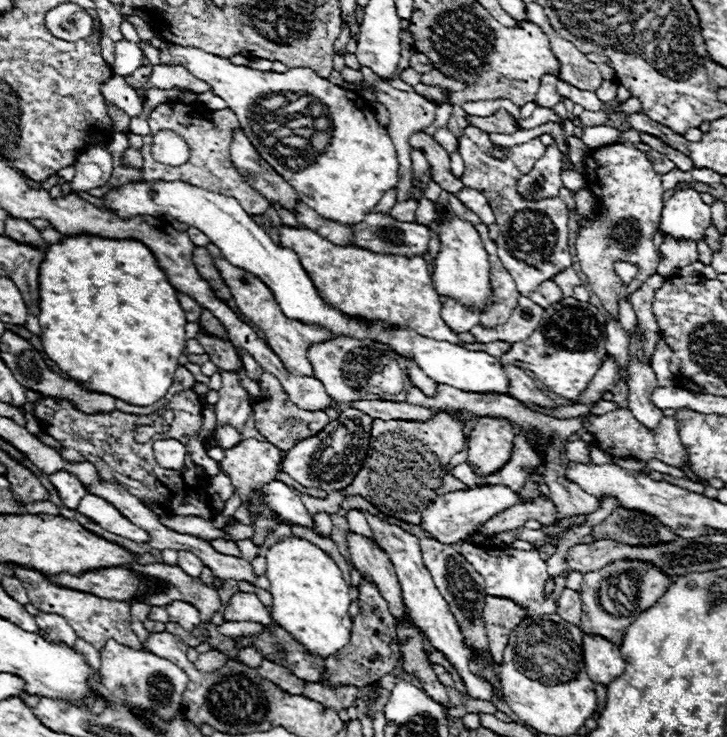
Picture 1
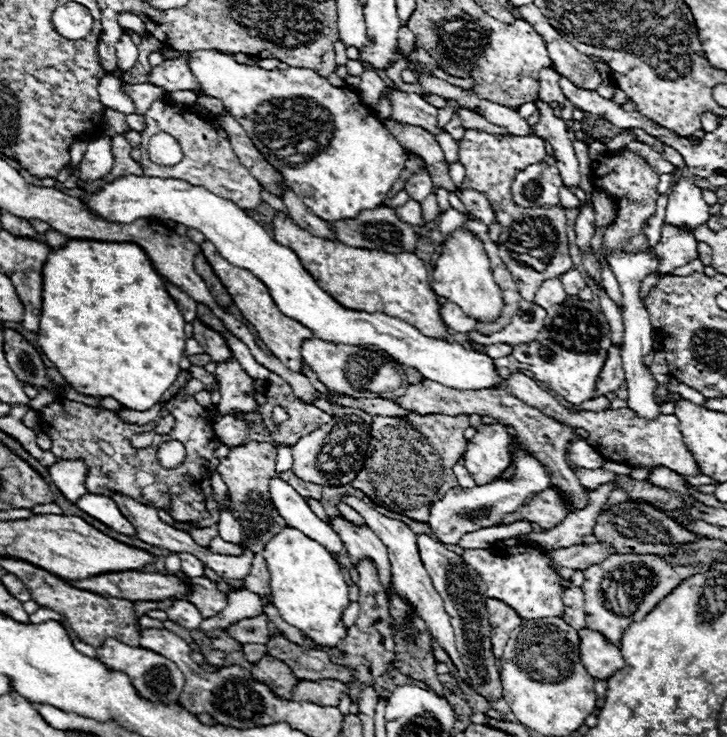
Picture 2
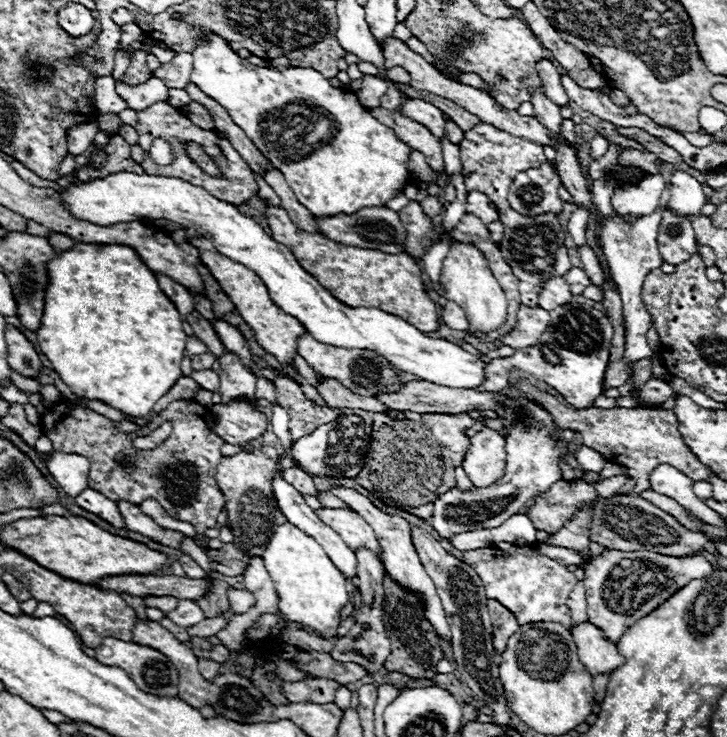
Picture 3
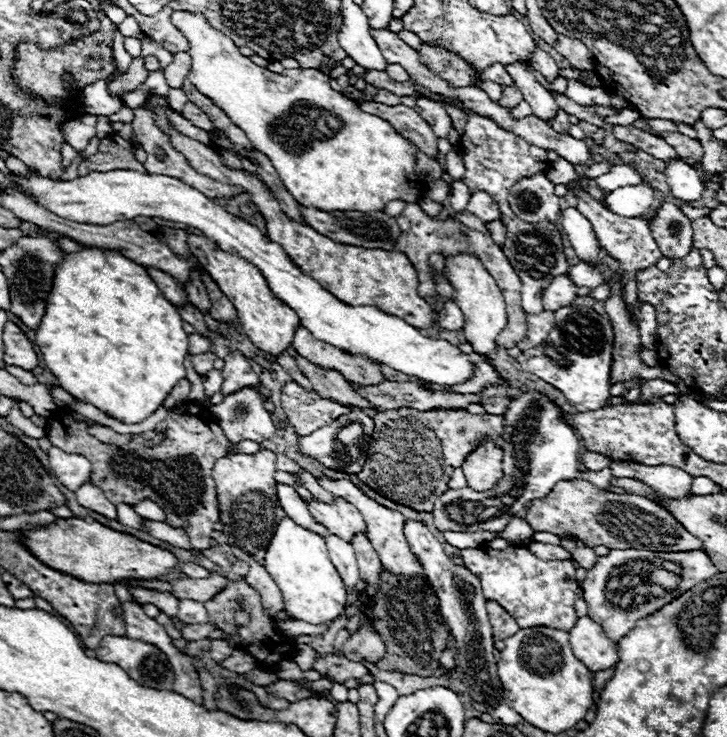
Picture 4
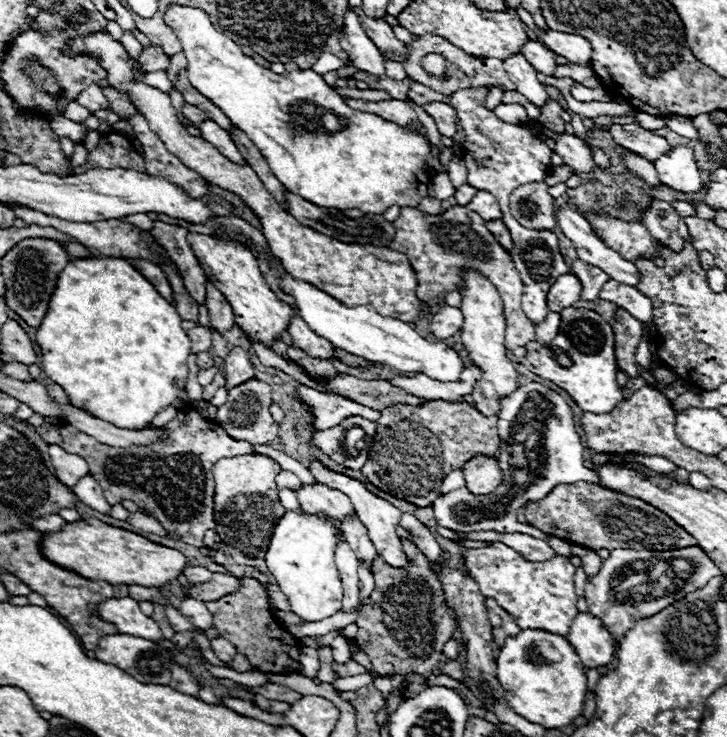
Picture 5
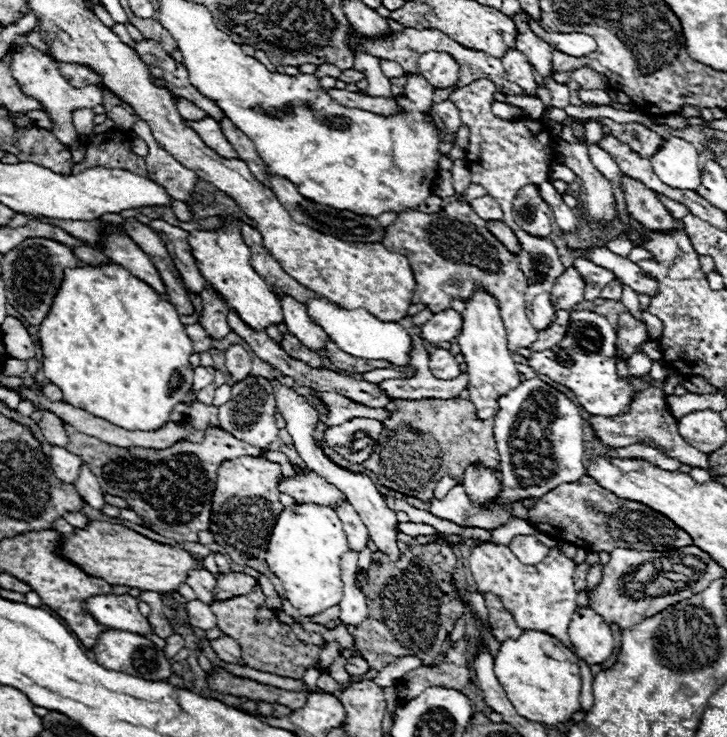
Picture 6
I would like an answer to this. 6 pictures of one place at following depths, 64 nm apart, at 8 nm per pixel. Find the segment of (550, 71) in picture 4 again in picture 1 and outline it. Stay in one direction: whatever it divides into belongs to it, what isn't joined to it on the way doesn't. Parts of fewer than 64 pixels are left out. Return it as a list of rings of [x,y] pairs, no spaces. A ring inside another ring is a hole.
[[[546,74],[542,78],[540,90],[536,94],[536,106],[540,106],[540,108],[554,108],[562,100],[562,96],[556,90],[556,82],[558,82],[558,78],[550,76],[550,74]]]

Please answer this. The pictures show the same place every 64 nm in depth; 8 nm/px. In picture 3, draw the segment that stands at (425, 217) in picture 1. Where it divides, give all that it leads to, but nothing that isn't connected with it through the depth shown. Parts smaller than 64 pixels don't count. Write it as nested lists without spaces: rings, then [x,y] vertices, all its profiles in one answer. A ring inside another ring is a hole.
[[[426,196],[426,198],[420,202],[420,206],[424,208],[424,214],[426,214],[428,218],[432,218],[432,216],[436,216],[436,214],[440,214],[440,212],[444,210],[444,206],[438,202],[436,196]]]

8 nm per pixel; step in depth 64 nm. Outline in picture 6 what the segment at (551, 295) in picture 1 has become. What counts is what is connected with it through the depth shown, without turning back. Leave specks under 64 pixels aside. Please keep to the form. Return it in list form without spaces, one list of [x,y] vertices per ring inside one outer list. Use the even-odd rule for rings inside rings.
[[[566,268],[566,274],[558,278],[558,282],[552,288],[552,304],[554,310],[572,310],[578,302],[582,302],[584,294],[584,282],[582,276],[574,268]]]

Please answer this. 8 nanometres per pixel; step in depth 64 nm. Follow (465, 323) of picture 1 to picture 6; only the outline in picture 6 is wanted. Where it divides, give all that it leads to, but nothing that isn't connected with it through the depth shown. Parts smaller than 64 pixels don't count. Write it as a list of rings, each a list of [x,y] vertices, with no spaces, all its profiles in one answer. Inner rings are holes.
[[[448,308],[438,314],[434,314],[426,324],[422,324],[422,338],[428,344],[440,344],[440,342],[450,342],[456,338],[462,330],[462,316]]]

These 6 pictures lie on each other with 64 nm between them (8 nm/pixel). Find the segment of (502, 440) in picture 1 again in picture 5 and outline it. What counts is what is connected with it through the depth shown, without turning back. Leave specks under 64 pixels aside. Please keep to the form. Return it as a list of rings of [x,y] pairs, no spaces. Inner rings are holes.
[[[478,454],[464,464],[462,472],[464,472],[466,488],[470,488],[472,494],[490,494],[502,482],[502,470],[498,466],[496,456]]]

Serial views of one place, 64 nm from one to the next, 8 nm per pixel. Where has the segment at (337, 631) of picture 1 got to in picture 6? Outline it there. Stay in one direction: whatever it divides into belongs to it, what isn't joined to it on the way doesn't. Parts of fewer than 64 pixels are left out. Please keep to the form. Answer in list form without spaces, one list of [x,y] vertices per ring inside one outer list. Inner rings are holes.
[[[286,506],[272,530],[266,564],[284,584],[286,598],[302,616],[316,616],[340,604],[342,578],[340,556],[348,550],[346,534],[334,510],[324,506]]]

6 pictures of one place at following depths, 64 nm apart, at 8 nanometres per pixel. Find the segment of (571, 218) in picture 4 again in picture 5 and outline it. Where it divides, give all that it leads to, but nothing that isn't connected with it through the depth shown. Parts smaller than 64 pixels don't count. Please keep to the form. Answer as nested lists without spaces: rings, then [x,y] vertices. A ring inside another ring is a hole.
[[[568,204],[558,206],[558,226],[564,232],[564,236],[572,242],[580,260],[606,270],[606,274],[612,280],[618,280],[630,286],[638,284],[640,272],[636,270],[636,266],[620,258],[602,240],[598,240],[590,222],[582,218],[576,210],[572,210]]]

